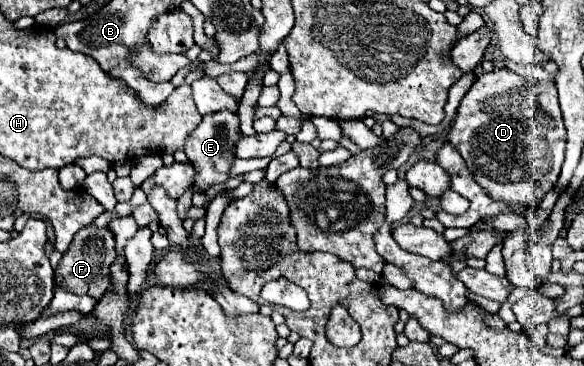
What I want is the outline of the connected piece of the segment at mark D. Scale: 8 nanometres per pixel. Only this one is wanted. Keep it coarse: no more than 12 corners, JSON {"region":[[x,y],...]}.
{"region":[[483,73],[447,141],[493,199],[539,203],[563,165],[555,83]]}

